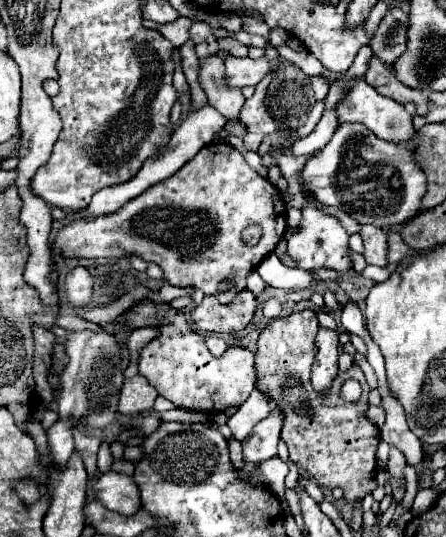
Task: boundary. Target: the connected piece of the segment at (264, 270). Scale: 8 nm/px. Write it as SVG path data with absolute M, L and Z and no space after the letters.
M269 254L259 266L257 266L259 276L265 280L267 286L279 288L285 292L291 290L305 290L317 286L321 280L315 278L311 272L301 270L301 268L287 268L281 264L281 260L275 254Z

